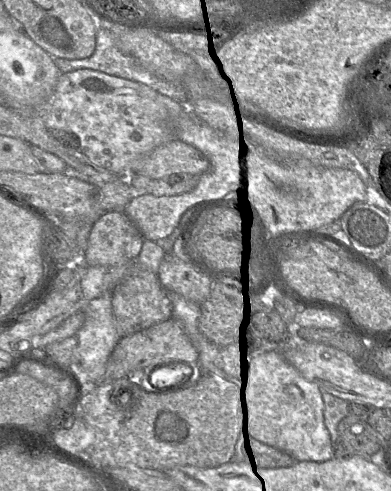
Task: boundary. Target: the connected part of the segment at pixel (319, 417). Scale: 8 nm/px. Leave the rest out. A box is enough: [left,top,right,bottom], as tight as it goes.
[241,350,345,462]

